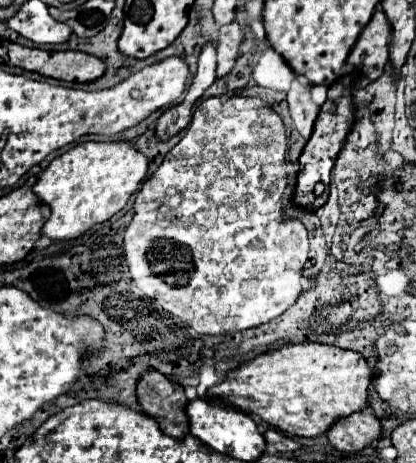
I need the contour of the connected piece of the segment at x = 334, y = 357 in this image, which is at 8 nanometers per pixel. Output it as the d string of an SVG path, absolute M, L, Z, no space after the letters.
M303 342L281 346L249 364L241 364L219 386L213 386L207 396L219 396L239 410L259 414L267 424L291 436L317 438L329 432L335 420L367 408L373 376L369 362L359 352Z

